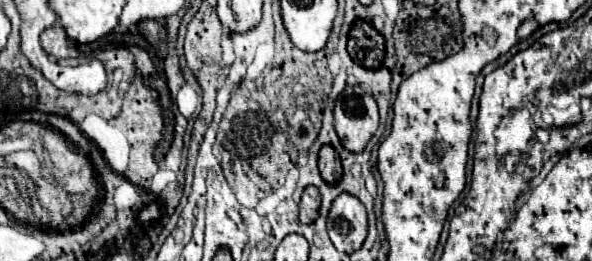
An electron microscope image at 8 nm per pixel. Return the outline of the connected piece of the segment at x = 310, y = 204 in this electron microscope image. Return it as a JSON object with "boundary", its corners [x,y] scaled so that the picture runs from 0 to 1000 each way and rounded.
{"boundary":[[[519,713],[508,751],[508,774],[505,774],[505,843],[512,858],[525,858],[539,828],[539,812],[535,812],[539,782],[542,782],[539,728],[532,713]]]}

